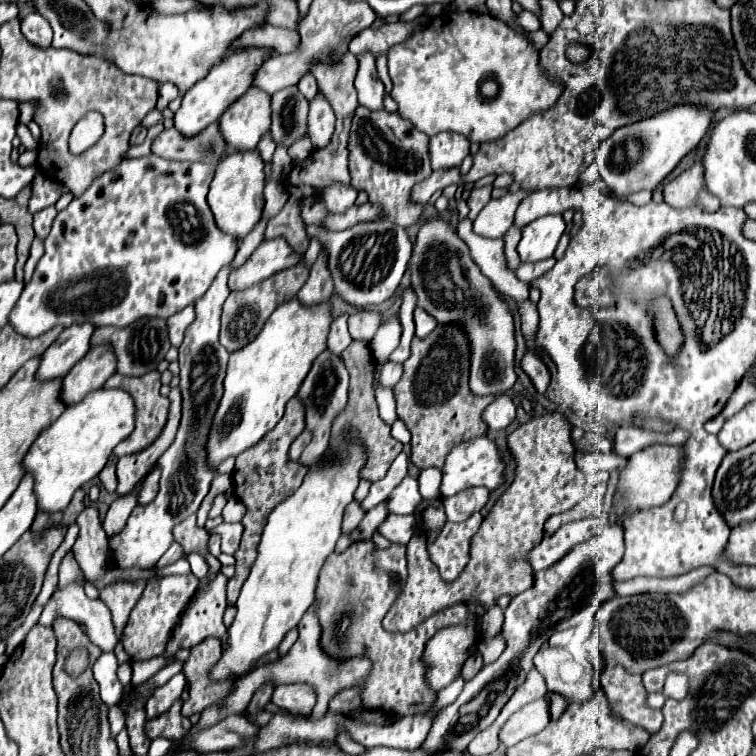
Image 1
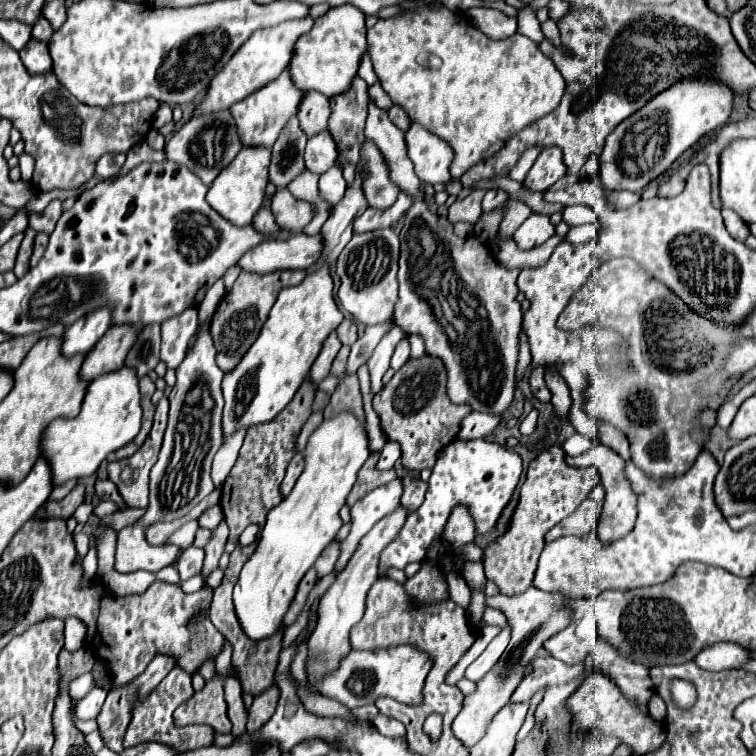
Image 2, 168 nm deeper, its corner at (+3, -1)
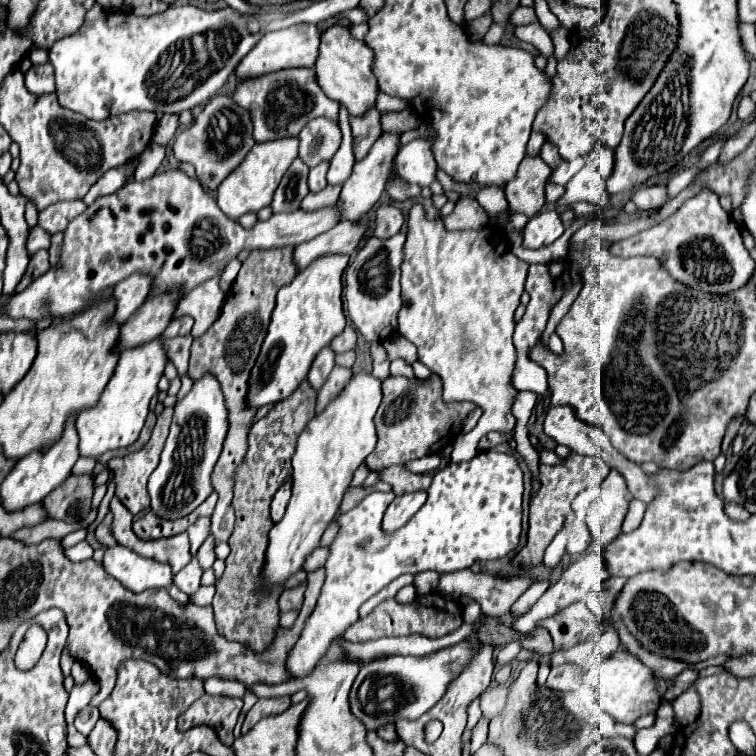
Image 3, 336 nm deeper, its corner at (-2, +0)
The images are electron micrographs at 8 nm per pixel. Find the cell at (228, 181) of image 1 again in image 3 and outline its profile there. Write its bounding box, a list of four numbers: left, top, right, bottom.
[216,136,298,220]

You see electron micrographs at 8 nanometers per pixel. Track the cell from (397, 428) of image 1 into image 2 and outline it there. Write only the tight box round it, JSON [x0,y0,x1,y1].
[377,441,401,469]

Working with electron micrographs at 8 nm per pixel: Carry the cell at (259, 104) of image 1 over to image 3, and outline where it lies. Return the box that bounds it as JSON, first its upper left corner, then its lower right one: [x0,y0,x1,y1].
[234,68,338,142]

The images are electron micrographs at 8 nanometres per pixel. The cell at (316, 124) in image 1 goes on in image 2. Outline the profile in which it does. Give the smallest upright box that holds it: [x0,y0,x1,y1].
[305,129,337,175]

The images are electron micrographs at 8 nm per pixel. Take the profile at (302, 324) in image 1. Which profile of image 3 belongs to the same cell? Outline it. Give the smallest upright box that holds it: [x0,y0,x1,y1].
[248,254,350,408]

